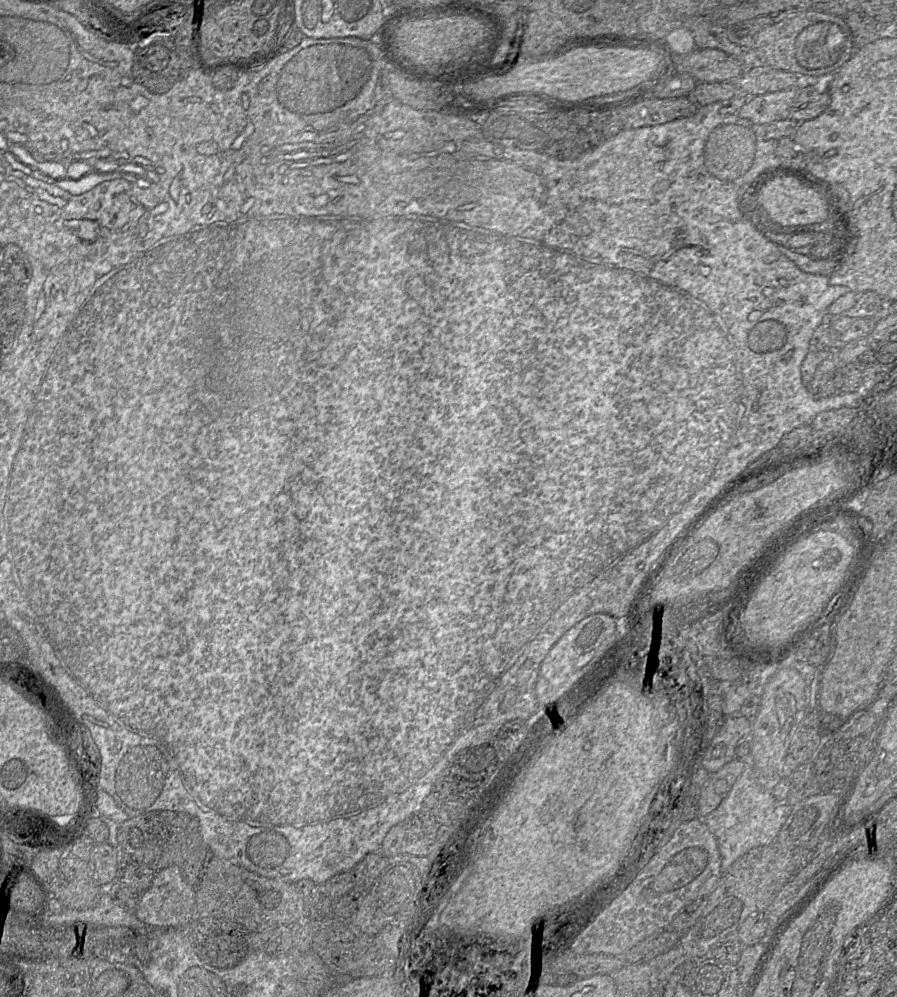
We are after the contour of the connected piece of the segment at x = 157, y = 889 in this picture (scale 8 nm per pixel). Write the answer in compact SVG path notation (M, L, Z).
M170 866L155 872L150 886L140 894L134 914L149 928L174 928L194 919L195 909L195 888L184 880L178 866Z

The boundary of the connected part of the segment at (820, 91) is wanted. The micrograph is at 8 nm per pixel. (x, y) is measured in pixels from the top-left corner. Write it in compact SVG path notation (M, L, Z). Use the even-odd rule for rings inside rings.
M807 86L798 91L789 112L789 119L803 122L820 115L829 105L830 95L822 86Z

